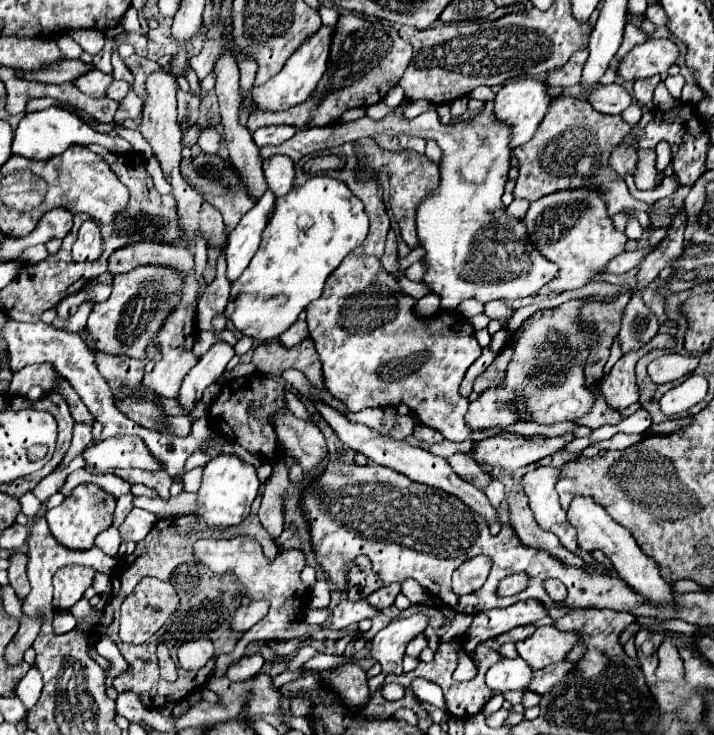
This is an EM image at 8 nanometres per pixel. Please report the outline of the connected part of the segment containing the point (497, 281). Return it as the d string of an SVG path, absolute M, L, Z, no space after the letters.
M407 100L377 122L363 116L353 122L297 130L287 142L279 146L263 146L259 154L263 160L275 154L285 154L297 162L307 154L331 150L357 138L375 136L375 132L387 136L409 134L435 140L443 152L441 184L417 208L417 234L421 246L427 250L425 260L429 264L423 282L431 286L431 292L441 296L441 308L453 310L465 298L489 302L499 298L523 298L541 290L557 274L557 266L535 252L523 222L503 214L505 206L501 204L507 172L511 168L511 126L503 126L503 122L495 118L493 102L485 102L485 108L477 116L457 124L441 124L435 110L427 110L409 120L403 114L405 108Z

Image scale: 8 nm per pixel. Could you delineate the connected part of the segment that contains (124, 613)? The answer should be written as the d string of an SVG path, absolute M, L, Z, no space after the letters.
M143 578L135 590L123 600L121 605L121 628L119 628L119 638L127 644L143 644L147 642L171 614L179 608L179 596L173 590L171 584L161 582L157 578Z

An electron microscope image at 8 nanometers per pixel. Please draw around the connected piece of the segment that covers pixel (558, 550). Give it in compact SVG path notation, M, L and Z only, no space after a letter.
M519 490L519 492L511 492L509 494L509 504L511 504L511 524L519 536L519 540L525 546L531 546L539 552L547 552L553 558L559 558L559 562L565 562L565 566L575 566L575 568L583 568L585 570L585 562L569 552L551 532L545 532L539 528L539 524L535 522L529 506L527 506L527 496Z

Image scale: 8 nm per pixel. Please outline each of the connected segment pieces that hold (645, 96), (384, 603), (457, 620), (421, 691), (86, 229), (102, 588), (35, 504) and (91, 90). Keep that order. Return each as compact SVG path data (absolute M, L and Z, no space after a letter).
M651 76L651 78L637 78L635 80L635 86L633 86L633 96L645 104L645 106L651 106L651 100L653 100L653 90L655 86L661 82L661 76Z
M393 582L391 586L383 586L383 588L375 590L367 600L369 600L375 608L383 610L383 608L387 608L387 606L391 606L391 604L395 602L395 596L399 594L399 590L401 590L401 586L399 586L397 582Z
M453 610L451 628L449 628L445 635L440 637L439 641L446 642L449 641L449 638L455 638L455 636L463 636L463 634L469 630L471 622L473 622L473 616L469 616L469 614L459 614L459 612L455 612L455 610Z
M416 679L412 683L412 689L420 700L437 706L439 709L446 710L445 700L441 688L424 679Z
M89 219L79 228L77 242L73 244L73 258L77 262L87 262L87 260L97 260L103 252L103 238L101 238L98 224Z
M97 572L97 574L95 574L95 584L93 584L93 588L97 590L97 594L109 592L109 590L111 590L111 576L109 576L109 574L103 574L103 572Z
M28 492L22 496L19 499L19 502L21 504L21 513L30 519L34 518L37 515L42 506L42 503L32 492Z
M91 70L89 74L75 80L77 88L91 98L105 98L107 88L111 86L111 82L113 82L113 76L101 72L101 70Z

